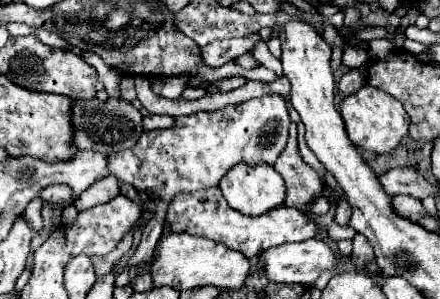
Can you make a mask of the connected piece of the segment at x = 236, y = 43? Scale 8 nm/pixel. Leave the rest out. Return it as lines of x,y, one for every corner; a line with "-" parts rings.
259,33
247,35
245,39
213,41
213,43
205,45
205,47
201,49
201,55
203,55
203,61
205,61
209,67
221,67
221,65
225,65
227,61
233,61
233,59
239,57
239,55
251,53
259,41
261,41
261,35
259,35

